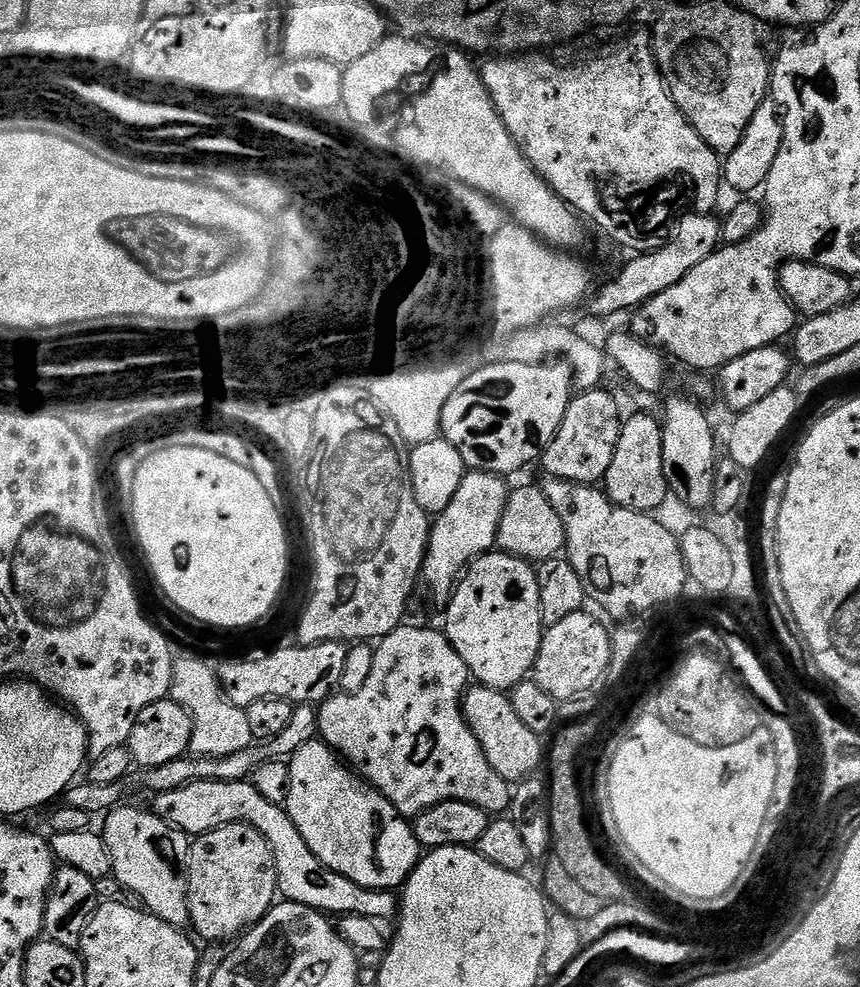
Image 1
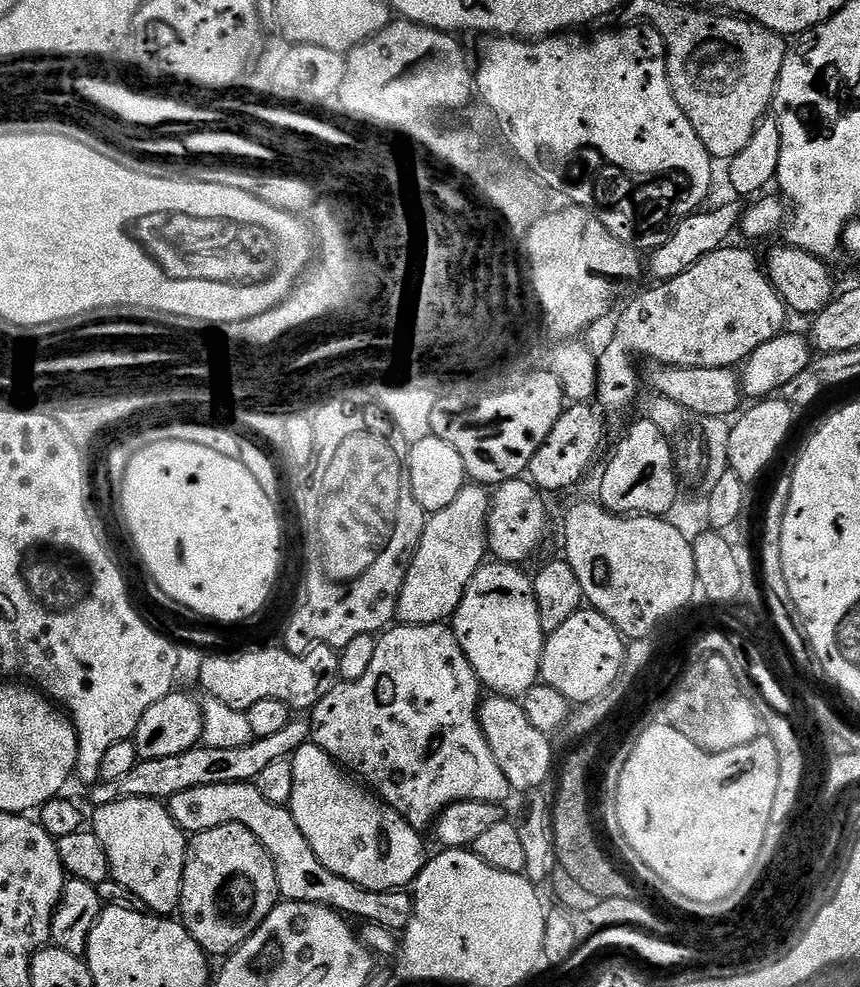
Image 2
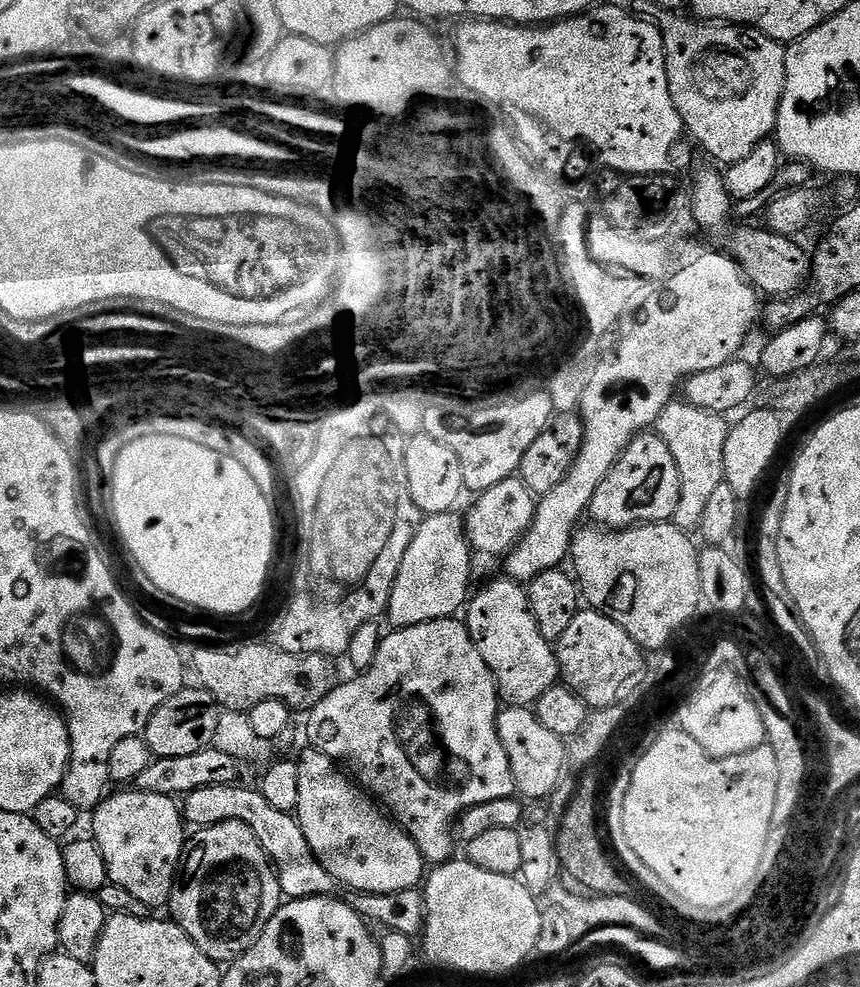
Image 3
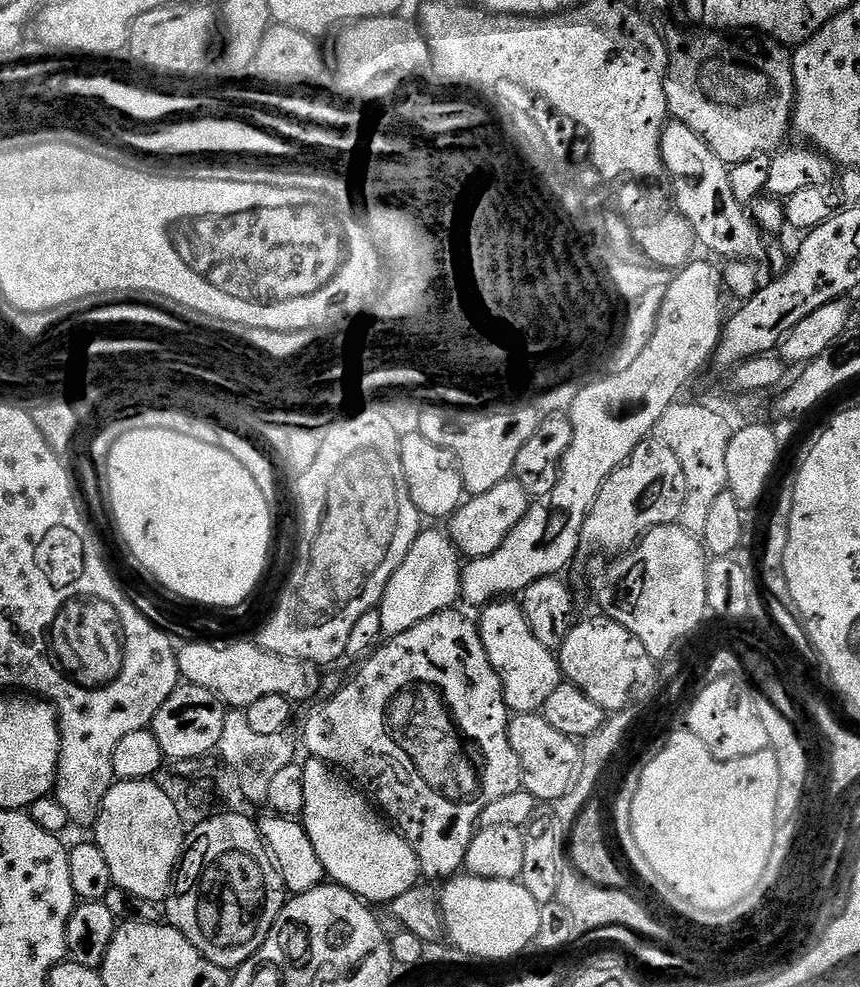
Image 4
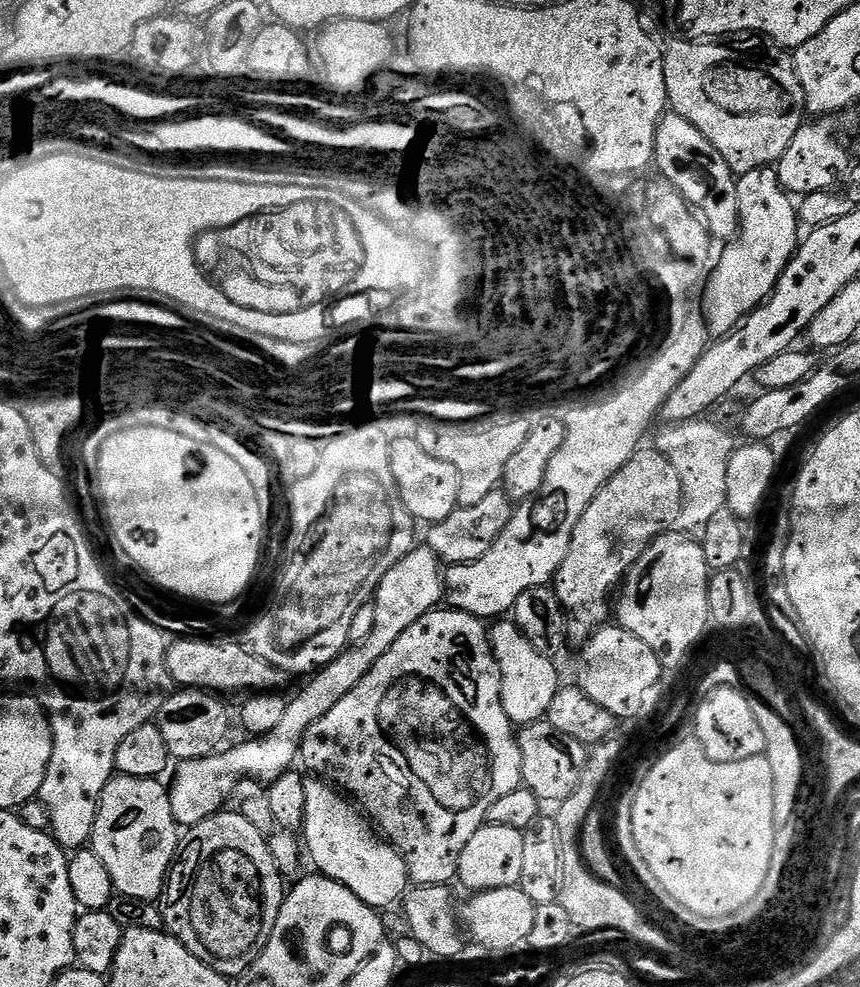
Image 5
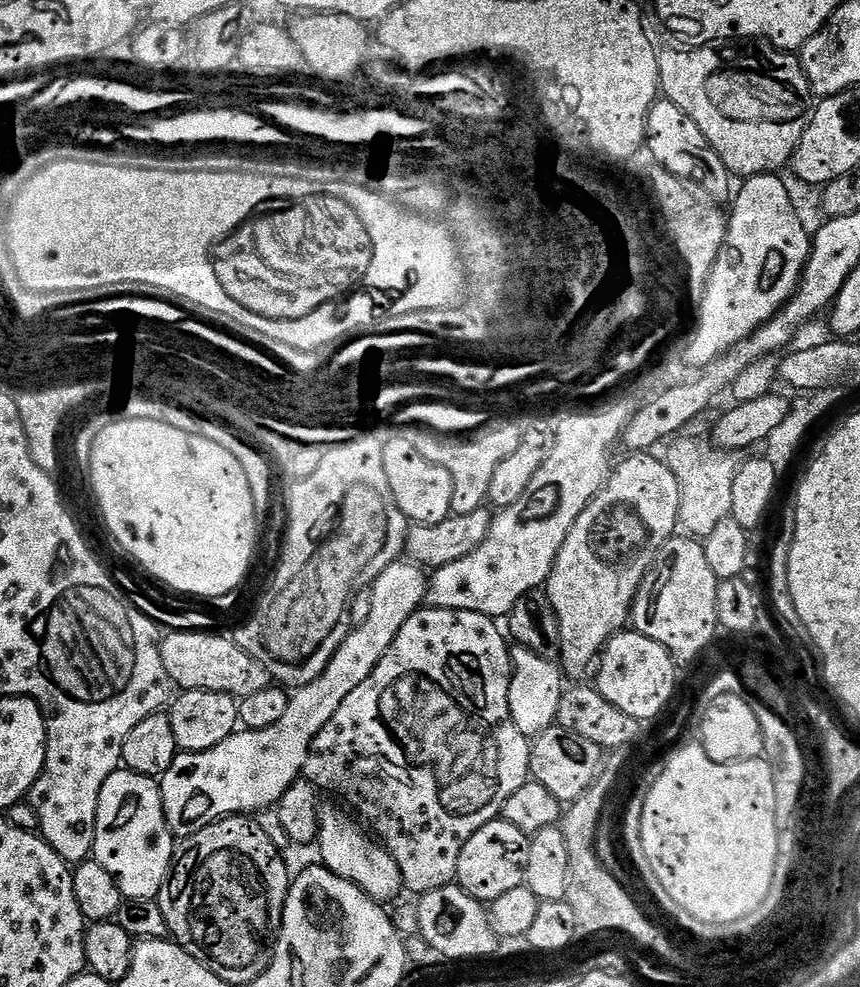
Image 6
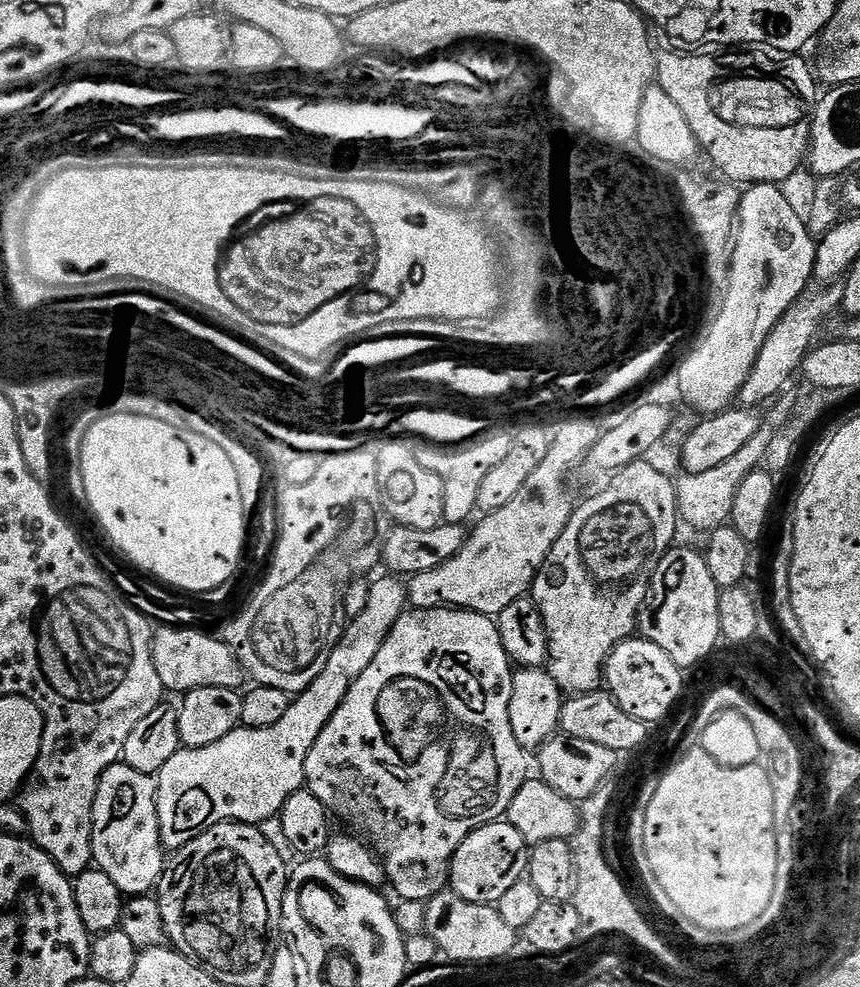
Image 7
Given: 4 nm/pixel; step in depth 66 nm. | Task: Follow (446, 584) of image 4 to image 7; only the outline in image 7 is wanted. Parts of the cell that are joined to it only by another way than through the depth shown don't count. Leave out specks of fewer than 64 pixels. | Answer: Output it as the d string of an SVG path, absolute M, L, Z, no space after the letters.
M395 574L383 575L369 583L366 610L347 621L338 646L330 650L330 658L322 666L322 674L293 699L290 710L286 710L279 722L261 728L238 727L226 734L226 738L210 742L210 746L181 747L162 766L155 777L156 813L160 841L165 849L186 846L216 824L235 822L259 826L279 816L290 794L305 787L306 754L310 754L314 742L318 742L318 734L322 734L338 706L342 706L350 686L374 662L374 654L382 650L382 642L386 642L386 634L390 634L394 622L409 607L405 581Z

